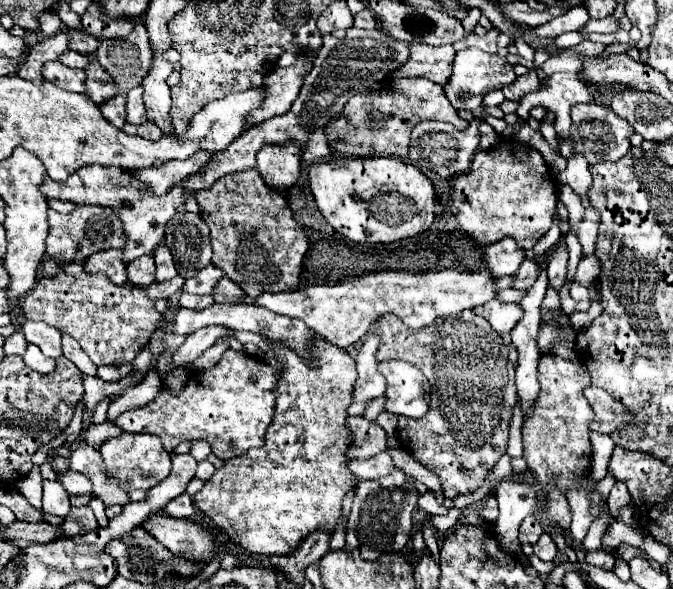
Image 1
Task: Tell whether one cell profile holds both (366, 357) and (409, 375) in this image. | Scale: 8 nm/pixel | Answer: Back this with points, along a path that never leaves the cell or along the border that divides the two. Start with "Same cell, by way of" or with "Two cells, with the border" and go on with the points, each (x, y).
Two cells, with the border (380, 362), (379, 372), (381, 372), (381, 375), (384, 376), (385, 383), (387, 383), (385, 395)

